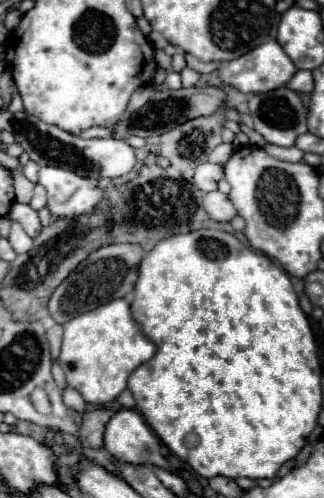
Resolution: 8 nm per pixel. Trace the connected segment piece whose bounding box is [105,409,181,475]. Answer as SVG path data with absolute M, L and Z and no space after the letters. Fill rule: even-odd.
M121 409L111 417L105 429L105 449L121 463L157 465L175 475L181 474L163 459L159 437L135 409Z

